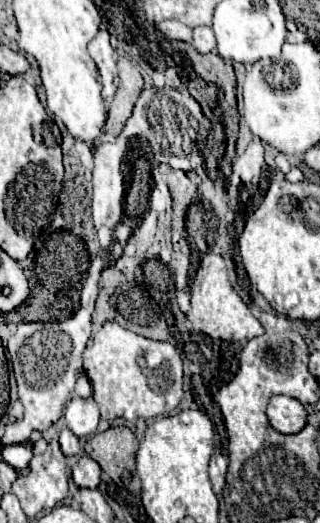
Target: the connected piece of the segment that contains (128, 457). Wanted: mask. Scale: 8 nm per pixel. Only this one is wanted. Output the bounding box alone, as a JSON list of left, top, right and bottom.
[86,427,140,493]

